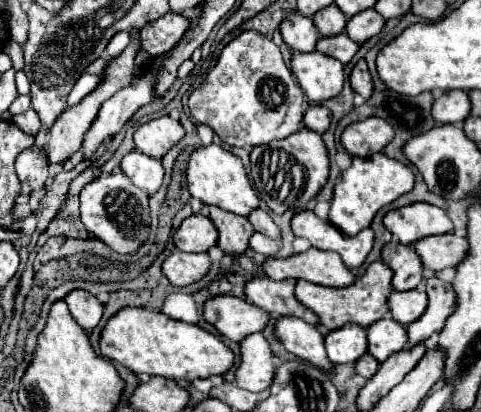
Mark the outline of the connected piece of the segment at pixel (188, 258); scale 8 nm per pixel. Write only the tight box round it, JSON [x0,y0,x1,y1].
[164,251,210,287]

